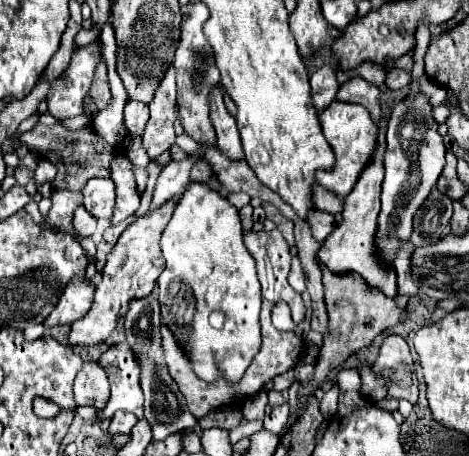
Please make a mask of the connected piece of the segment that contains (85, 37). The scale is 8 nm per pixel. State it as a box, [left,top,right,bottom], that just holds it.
[75,29,99,49]

